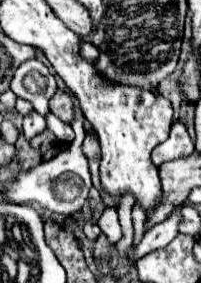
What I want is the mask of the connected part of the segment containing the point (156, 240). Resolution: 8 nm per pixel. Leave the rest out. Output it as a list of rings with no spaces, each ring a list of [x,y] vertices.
[[[182,205],[178,209],[174,209],[164,223],[156,223],[154,227],[150,227],[144,233],[144,239],[140,241],[140,247],[134,249],[134,255],[130,255],[130,251],[126,253],[128,261],[136,263],[136,259],[140,259],[140,255],[144,255],[148,251],[154,251],[154,249],[166,247],[178,235],[178,225],[180,223],[182,223]]]

